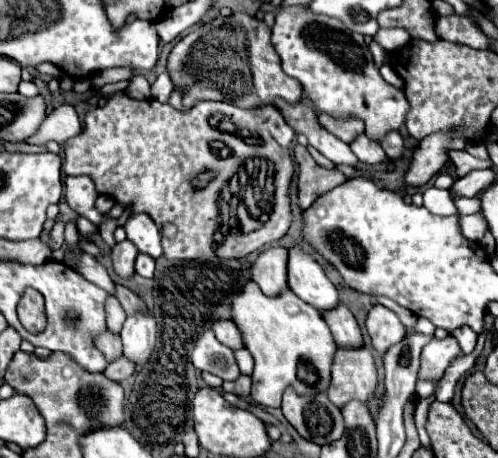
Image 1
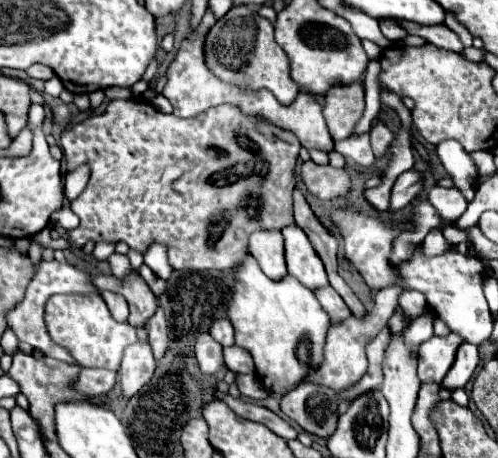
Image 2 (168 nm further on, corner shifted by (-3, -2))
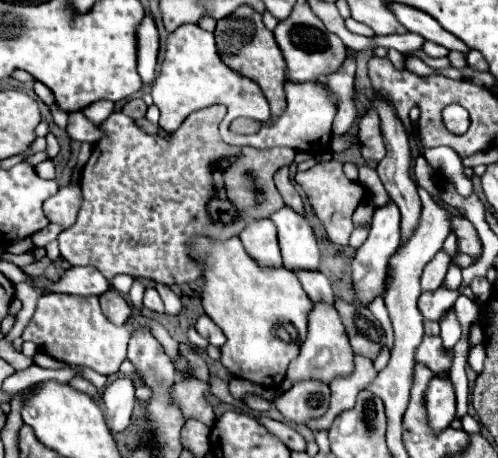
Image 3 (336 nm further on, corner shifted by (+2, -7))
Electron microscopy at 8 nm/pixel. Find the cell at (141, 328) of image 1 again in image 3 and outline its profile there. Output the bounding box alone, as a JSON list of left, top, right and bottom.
[104,378,134,434]

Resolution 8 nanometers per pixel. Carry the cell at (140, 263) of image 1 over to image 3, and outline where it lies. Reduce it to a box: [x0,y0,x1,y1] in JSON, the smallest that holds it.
[144,288,164,312]

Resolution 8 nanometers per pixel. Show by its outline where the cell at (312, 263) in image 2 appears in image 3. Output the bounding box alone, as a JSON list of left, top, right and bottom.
[272,206,320,268]

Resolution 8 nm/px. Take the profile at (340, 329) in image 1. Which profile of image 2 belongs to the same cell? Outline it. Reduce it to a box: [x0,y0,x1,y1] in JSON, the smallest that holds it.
[315,285,351,321]

